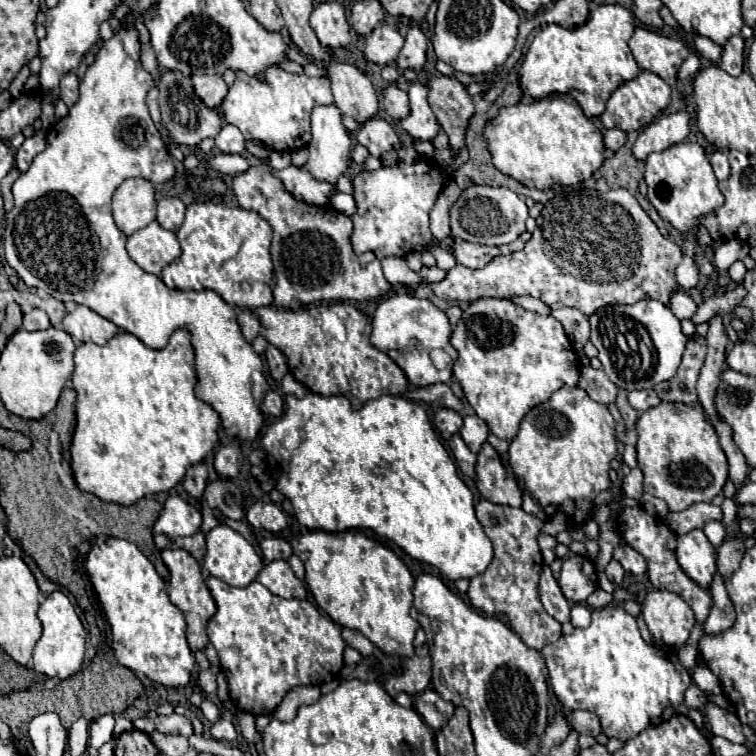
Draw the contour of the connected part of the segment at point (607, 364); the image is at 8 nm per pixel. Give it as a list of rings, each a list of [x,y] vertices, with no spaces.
[[[643,299],[633,305],[607,305],[595,311],[589,317],[591,323],[591,343],[599,351],[599,361],[603,363],[603,371],[609,375],[609,379],[625,389],[625,391],[635,391],[635,389],[653,389],[657,383],[663,383],[671,379],[681,363],[681,355],[687,347],[689,337],[683,335],[681,331],[681,321],[673,315],[673,311],[655,299]]]

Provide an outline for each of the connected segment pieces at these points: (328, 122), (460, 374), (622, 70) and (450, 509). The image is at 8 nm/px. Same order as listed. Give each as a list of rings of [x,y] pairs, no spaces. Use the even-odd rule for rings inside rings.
[[[335,103],[313,107],[313,113],[311,113],[311,143],[307,145],[307,149],[309,149],[309,161],[307,161],[305,169],[313,177],[317,177],[321,181],[337,183],[337,179],[347,171],[351,145],[353,145],[351,133],[343,125],[343,113],[339,111],[339,107],[335,107]]]
[[[491,297],[491,299],[477,299],[477,301],[473,301],[473,303],[463,311],[461,321],[459,321],[457,327],[453,329],[453,333],[451,333],[451,345],[453,345],[453,347],[457,349],[457,353],[459,353],[457,361],[453,363],[453,375],[455,375],[455,379],[459,381],[459,385],[463,387],[463,393],[465,393],[467,403],[469,403],[469,405],[475,409],[475,413],[489,425],[489,429],[491,429],[493,435],[497,435],[497,437],[501,437],[501,439],[507,439],[507,441],[511,441],[511,439],[517,435],[519,423],[521,423],[521,419],[529,413],[531,407],[535,407],[535,405],[539,405],[539,403],[545,403],[545,401],[551,397],[551,393],[555,393],[555,391],[561,389],[563,385],[577,385],[577,381],[579,381],[579,361],[577,361],[577,353],[571,351],[571,341],[569,341],[563,325],[561,325],[555,317],[551,317],[551,315],[541,317],[539,313],[531,313],[531,311],[519,309],[519,307],[515,307],[509,299],[493,299],[493,297]]]
[[[591,5],[585,25],[565,29],[547,25],[541,29],[519,69],[521,91],[533,99],[543,99],[551,93],[567,93],[577,99],[587,117],[599,117],[605,111],[609,95],[625,81],[639,75],[639,67],[627,45],[635,29],[635,17],[623,5]]]
[[[307,393],[305,397],[285,395],[281,419],[267,425],[259,447],[267,453],[267,469],[281,491],[293,505],[297,521],[307,529],[345,531],[369,529],[397,543],[413,559],[441,569],[449,579],[471,579],[483,573],[491,559],[491,541],[475,517],[473,493],[457,475],[457,467],[433,430],[425,409],[403,397],[381,395],[369,399],[361,409],[353,409],[347,395],[323,397]],[[307,423],[307,439],[299,439],[301,425]]]

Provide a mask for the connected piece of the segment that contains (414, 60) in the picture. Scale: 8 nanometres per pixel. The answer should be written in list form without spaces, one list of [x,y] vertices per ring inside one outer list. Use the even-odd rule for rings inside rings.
[[[413,25],[409,31],[407,31],[407,37],[405,37],[405,45],[397,57],[397,67],[401,71],[405,69],[415,69],[415,71],[421,71],[425,67],[425,51],[427,51],[427,37],[425,33],[421,31],[419,25]]]

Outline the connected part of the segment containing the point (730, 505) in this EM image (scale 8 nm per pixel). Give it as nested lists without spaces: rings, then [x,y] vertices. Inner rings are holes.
[[[726,498],[721,509],[723,511],[722,524],[727,527],[737,518],[737,508],[732,499]]]

